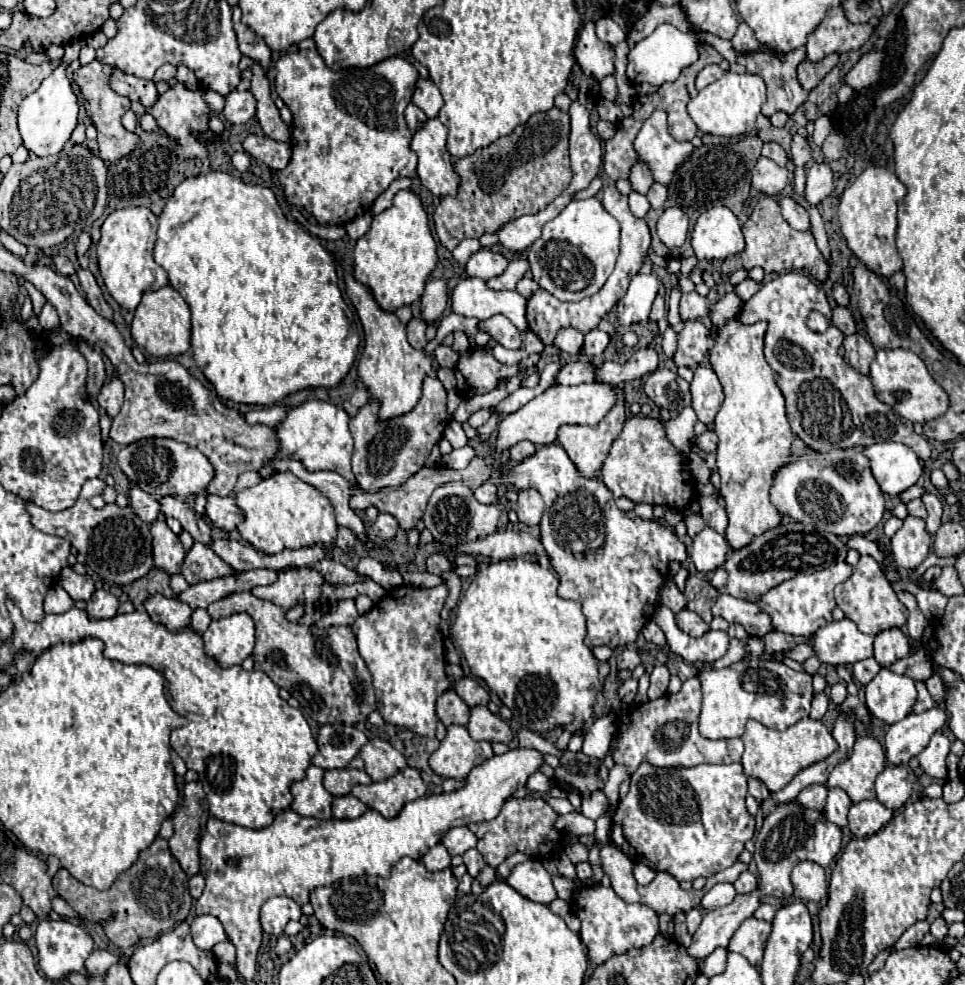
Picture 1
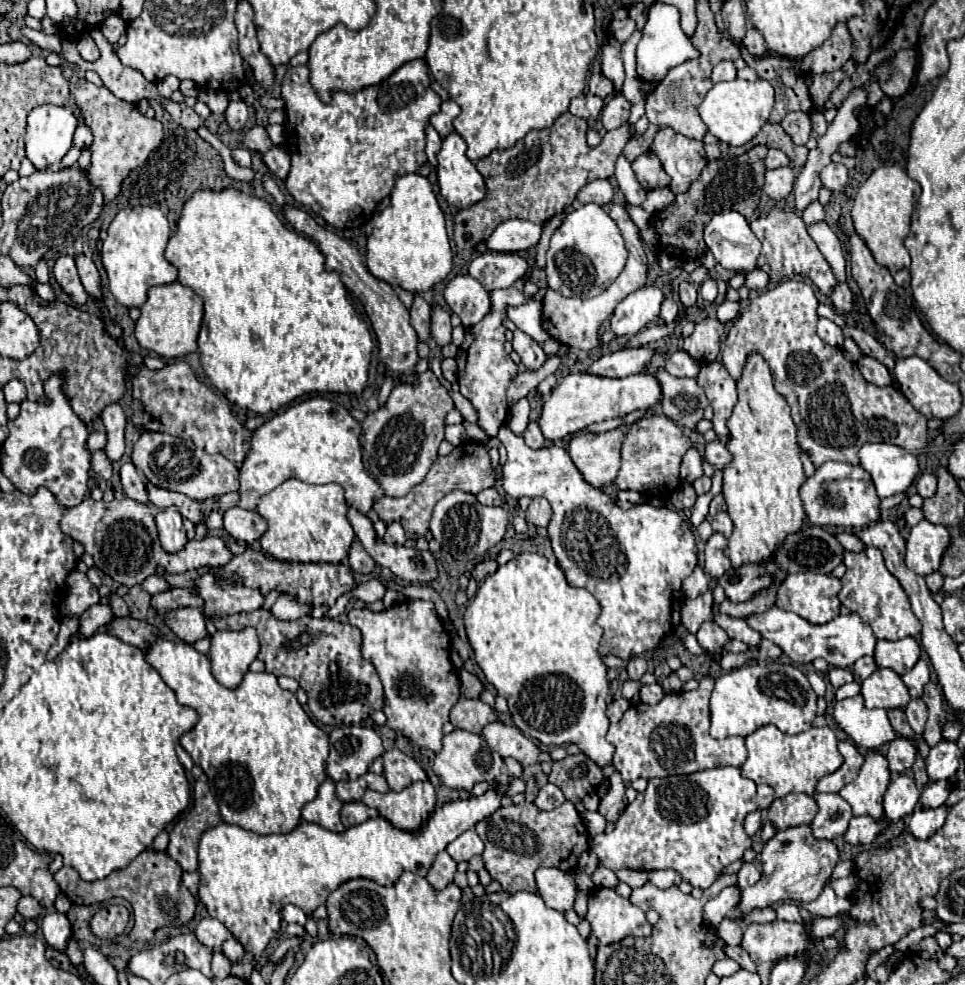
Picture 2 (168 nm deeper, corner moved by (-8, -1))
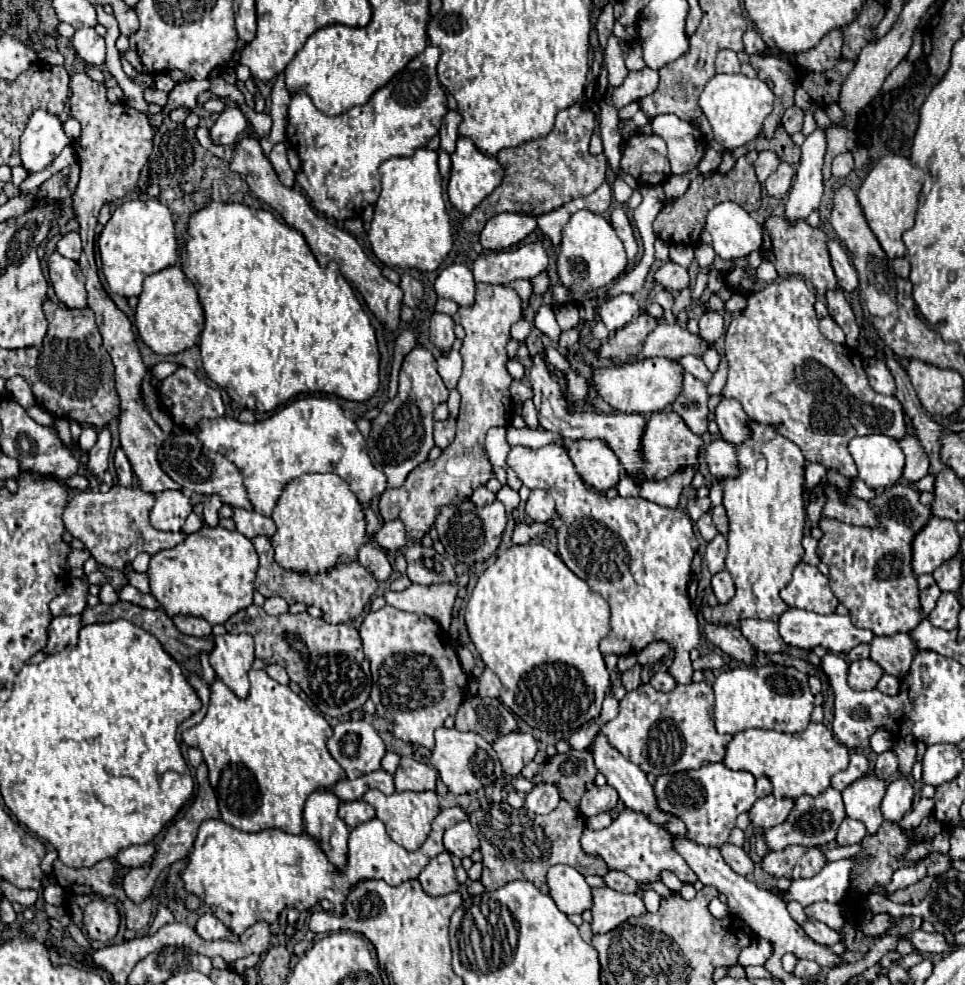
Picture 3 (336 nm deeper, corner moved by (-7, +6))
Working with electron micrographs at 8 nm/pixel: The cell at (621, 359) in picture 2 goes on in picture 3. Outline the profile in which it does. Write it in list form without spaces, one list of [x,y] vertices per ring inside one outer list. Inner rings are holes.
[[[662,322],[646,340],[642,352],[638,358],[654,358],[654,356],[664,356],[664,358],[680,358],[686,354],[702,356],[712,344],[706,344],[700,336],[688,332],[686,328],[678,324],[666,324]]]

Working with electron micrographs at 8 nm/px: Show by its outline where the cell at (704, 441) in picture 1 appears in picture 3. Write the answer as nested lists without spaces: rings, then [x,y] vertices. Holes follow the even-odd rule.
[[[714,440],[704,450],[706,464],[710,468],[710,474],[716,480],[726,480],[730,476],[738,476],[738,458],[736,448],[728,444],[726,440]]]

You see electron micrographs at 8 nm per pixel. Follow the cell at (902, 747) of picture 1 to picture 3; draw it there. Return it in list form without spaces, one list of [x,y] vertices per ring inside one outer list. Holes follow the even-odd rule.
[[[884,752],[884,754],[880,754],[878,756],[878,760],[876,760],[876,766],[874,766],[874,774],[878,776],[878,778],[882,778],[882,780],[892,780],[894,776],[896,776],[896,772],[898,772],[898,760],[896,760],[896,754],[894,752]]]

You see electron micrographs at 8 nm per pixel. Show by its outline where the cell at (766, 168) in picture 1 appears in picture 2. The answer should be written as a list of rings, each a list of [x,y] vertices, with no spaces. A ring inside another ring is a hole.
[[[779,167],[779,169],[769,169],[765,173],[765,185],[763,185],[763,191],[775,199],[775,201],[781,201],[785,199],[791,189],[793,189],[793,171],[791,167]]]

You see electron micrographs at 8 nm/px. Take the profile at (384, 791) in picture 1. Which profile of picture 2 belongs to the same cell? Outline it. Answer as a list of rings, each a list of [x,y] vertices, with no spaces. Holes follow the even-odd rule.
[[[415,781],[403,791],[377,793],[367,789],[363,799],[367,807],[375,807],[393,827],[403,831],[417,831],[421,823],[435,809],[435,789],[429,781]]]

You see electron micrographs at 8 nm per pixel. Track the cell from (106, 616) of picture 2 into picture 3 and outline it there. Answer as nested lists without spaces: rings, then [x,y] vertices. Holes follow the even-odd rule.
[[[58,616],[50,622],[50,636],[46,640],[46,648],[42,650],[46,656],[56,654],[68,644],[78,642],[78,630],[80,630],[80,616]]]

